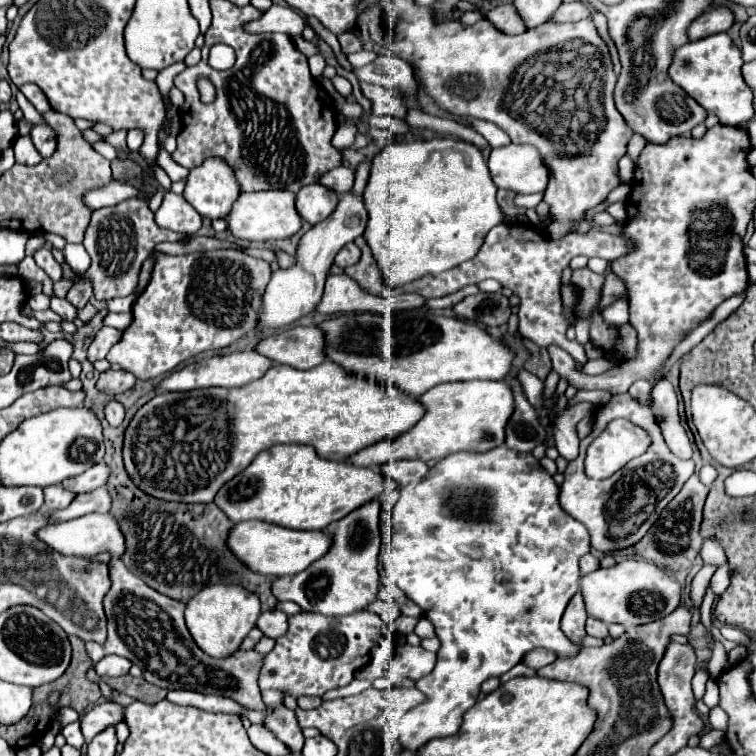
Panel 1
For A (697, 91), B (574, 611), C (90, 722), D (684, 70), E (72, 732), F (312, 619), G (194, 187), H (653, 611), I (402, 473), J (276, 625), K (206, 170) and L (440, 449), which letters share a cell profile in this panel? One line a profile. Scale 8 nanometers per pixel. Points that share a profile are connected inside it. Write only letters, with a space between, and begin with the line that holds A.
A D
B
C
E
F
G K
H
I
J
L

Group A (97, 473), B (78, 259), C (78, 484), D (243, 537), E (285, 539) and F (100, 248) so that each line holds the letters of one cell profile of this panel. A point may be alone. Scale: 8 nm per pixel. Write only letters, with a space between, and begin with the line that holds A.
A C
B
D E
F

